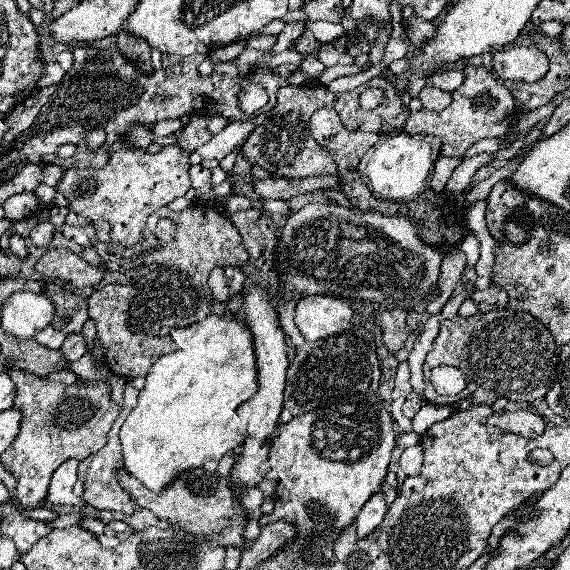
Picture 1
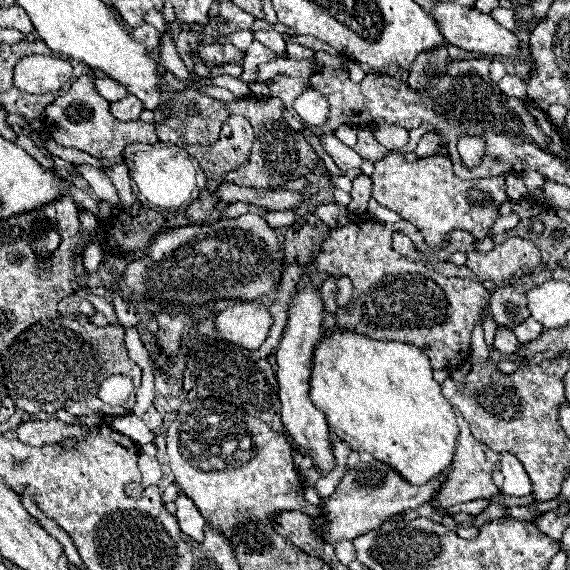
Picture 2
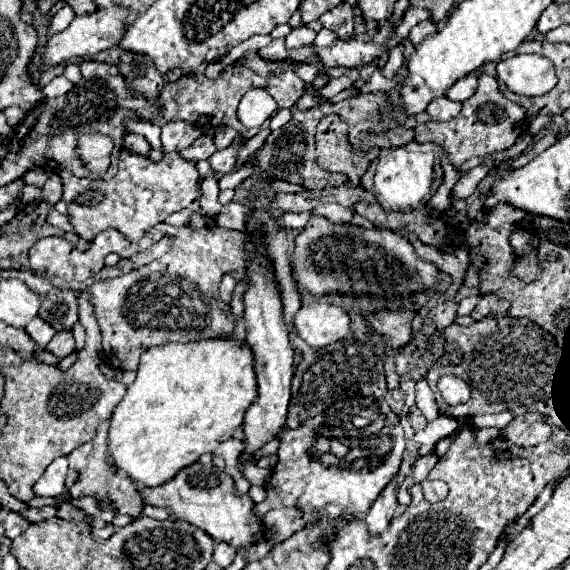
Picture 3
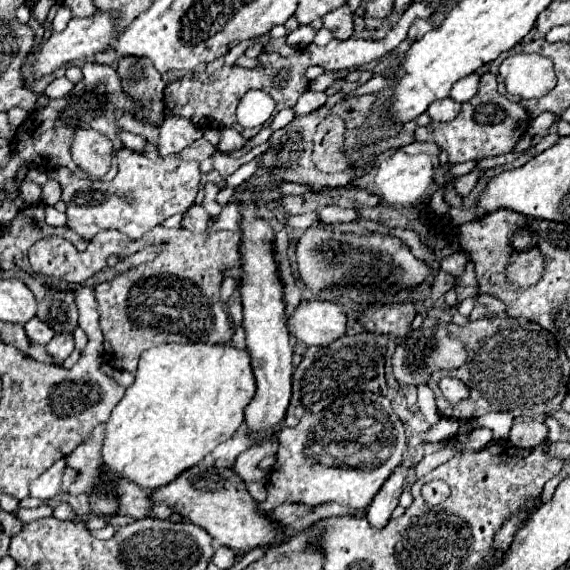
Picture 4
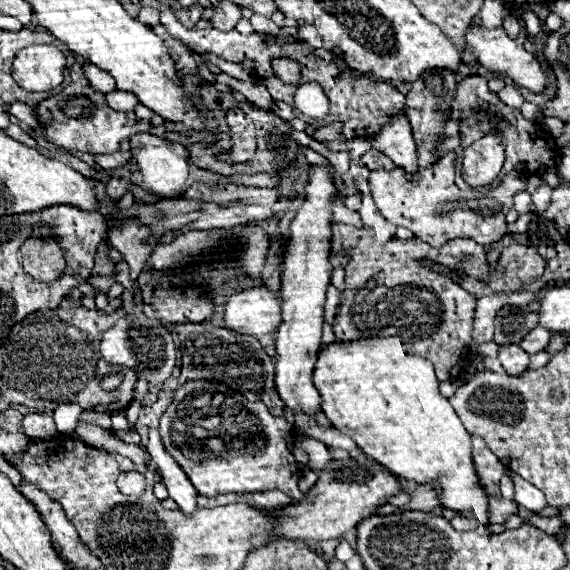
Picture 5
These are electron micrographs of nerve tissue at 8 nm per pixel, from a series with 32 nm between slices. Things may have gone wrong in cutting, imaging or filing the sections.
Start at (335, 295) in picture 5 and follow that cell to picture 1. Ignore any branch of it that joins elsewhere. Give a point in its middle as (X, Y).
(237, 277)

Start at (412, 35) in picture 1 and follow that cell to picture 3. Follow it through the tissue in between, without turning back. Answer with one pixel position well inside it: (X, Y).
(427, 28)

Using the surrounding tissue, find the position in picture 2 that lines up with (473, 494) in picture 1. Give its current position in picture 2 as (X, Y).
(89, 503)

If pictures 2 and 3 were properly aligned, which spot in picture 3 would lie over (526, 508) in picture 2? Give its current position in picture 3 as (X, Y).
(43, 508)

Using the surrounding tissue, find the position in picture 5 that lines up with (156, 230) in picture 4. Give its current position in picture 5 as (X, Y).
(416, 239)

